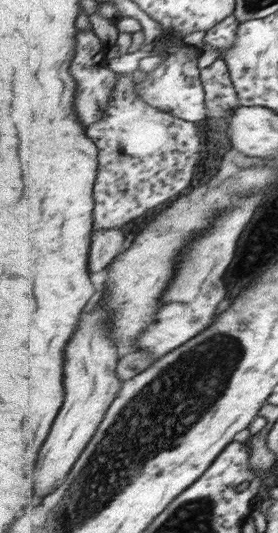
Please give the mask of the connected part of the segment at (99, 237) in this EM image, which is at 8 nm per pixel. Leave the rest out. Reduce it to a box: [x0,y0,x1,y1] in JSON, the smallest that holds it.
[91,227,126,272]

